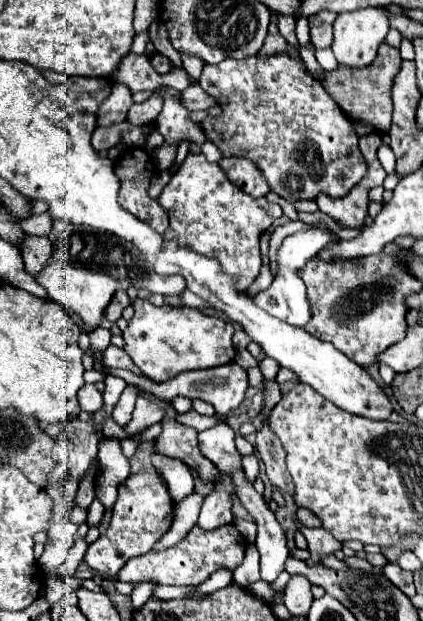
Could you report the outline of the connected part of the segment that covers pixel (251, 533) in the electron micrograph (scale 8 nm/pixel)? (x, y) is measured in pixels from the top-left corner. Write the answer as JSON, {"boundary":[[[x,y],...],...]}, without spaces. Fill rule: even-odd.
{"boundary":[[[234,520],[232,524],[234,524],[234,528],[246,538],[246,543],[255,543],[257,526],[254,522],[248,522],[248,520]]]}

